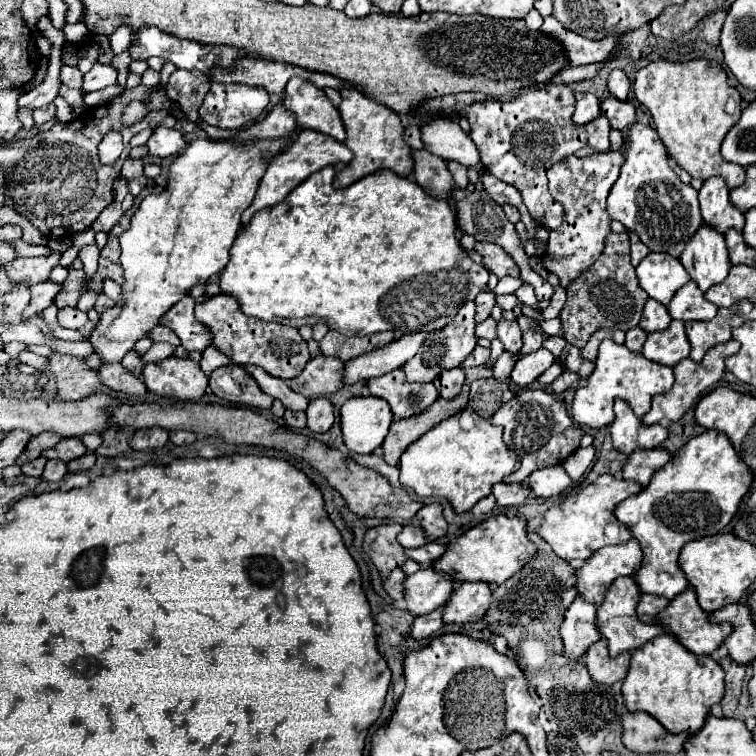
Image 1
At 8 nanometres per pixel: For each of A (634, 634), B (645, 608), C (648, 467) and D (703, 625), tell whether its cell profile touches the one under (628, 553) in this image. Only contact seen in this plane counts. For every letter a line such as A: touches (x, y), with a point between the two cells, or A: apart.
A: touches (610, 584)
B: apart
C: apart
D: apart

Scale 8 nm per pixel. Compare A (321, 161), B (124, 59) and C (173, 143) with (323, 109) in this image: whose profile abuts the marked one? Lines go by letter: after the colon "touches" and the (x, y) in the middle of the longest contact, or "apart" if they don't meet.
A: touches (322, 133)
B: apart
C: apart

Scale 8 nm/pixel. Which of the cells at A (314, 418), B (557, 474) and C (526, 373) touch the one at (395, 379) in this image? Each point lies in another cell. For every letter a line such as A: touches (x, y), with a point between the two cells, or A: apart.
A: apart
B: apart
C: apart

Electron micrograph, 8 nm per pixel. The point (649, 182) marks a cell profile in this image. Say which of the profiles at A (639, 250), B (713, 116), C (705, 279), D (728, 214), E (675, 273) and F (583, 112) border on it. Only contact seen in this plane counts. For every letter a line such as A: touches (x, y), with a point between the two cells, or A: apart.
A: touches (641, 240)
B: touches (660, 140)
C: touches (689, 240)
D: touches (699, 207)
E: touches (665, 252)
F: apart

